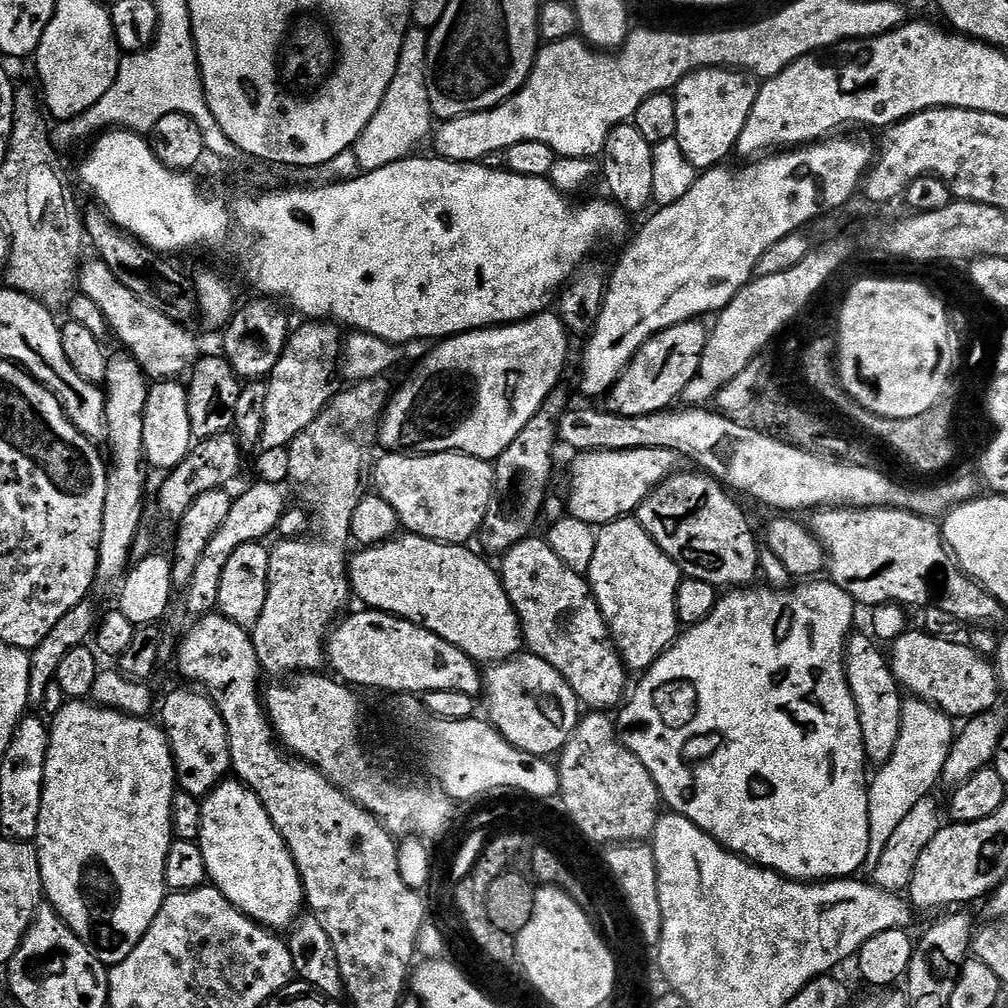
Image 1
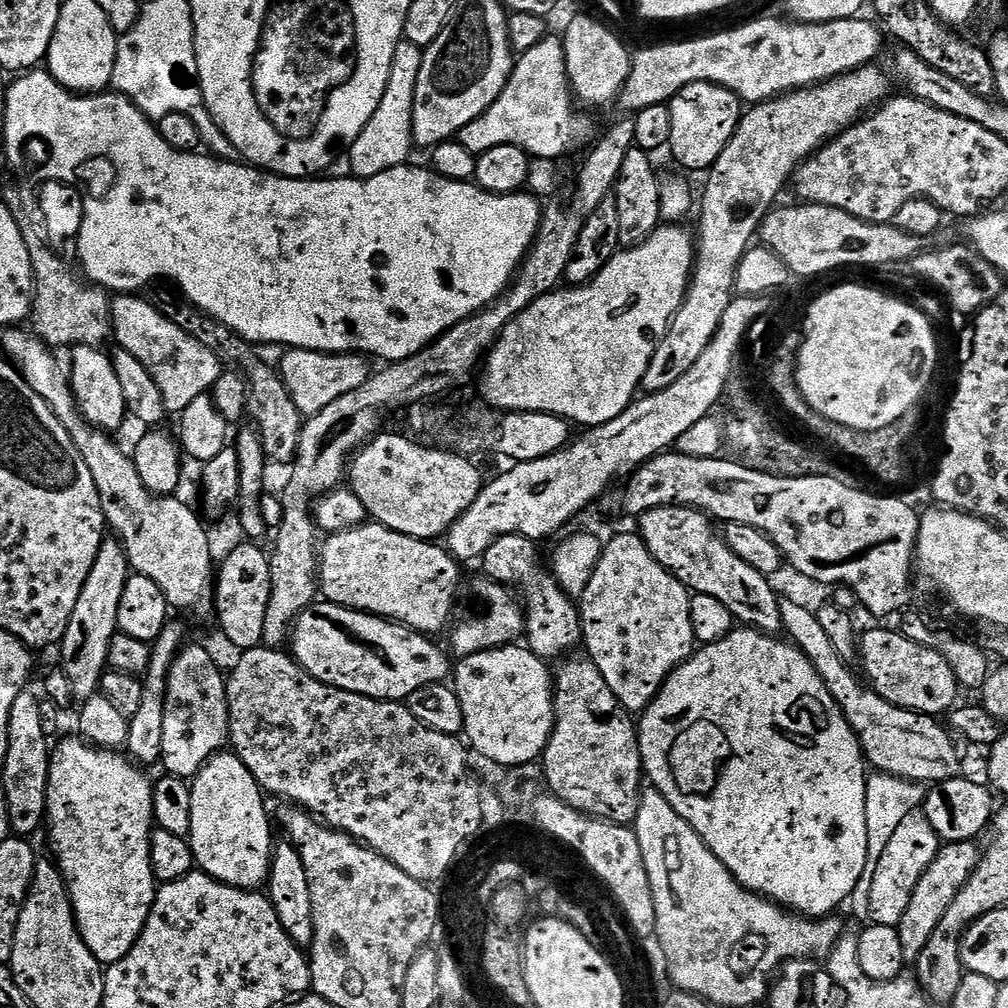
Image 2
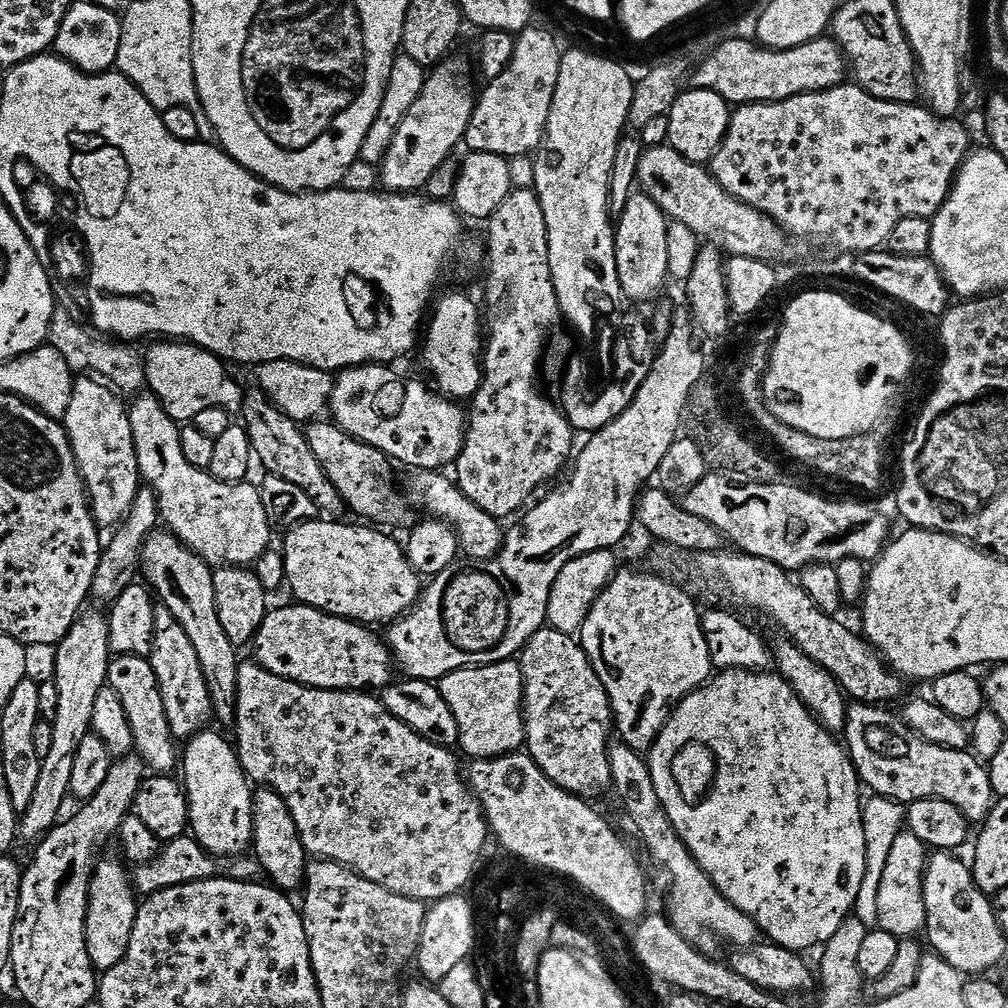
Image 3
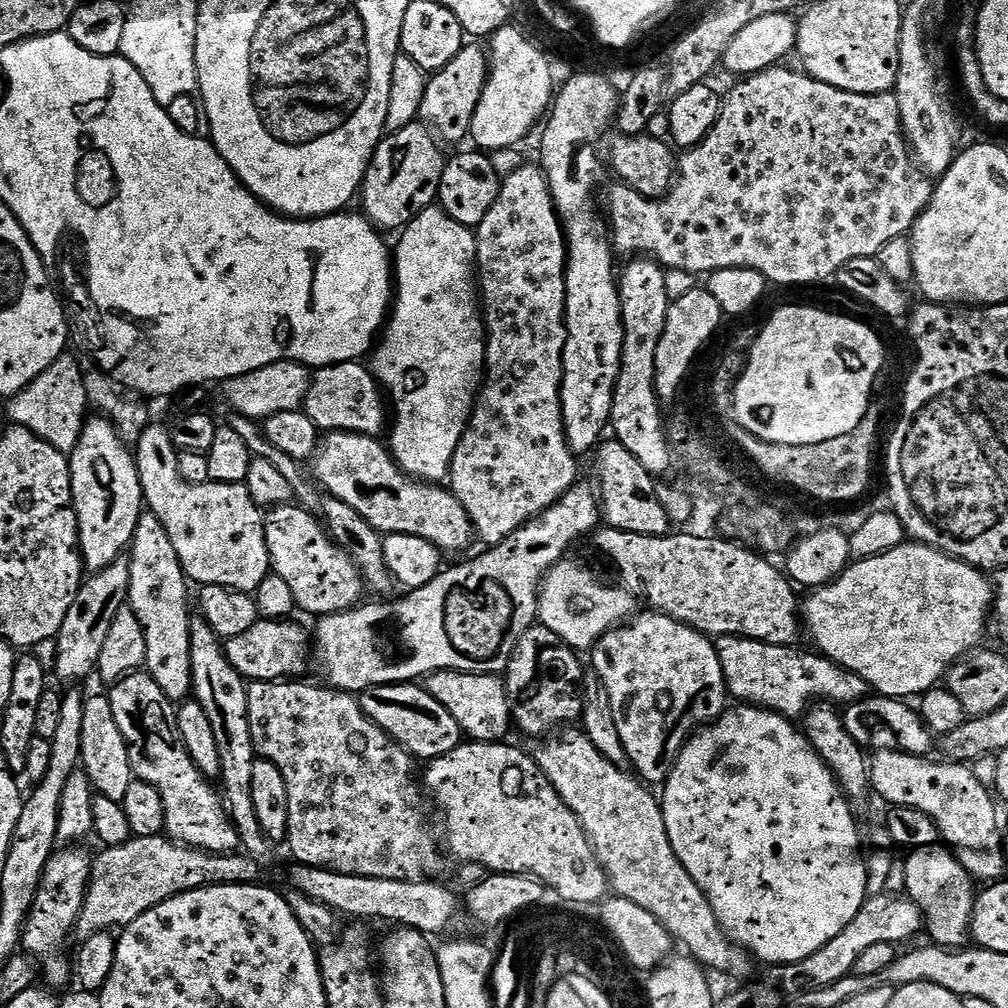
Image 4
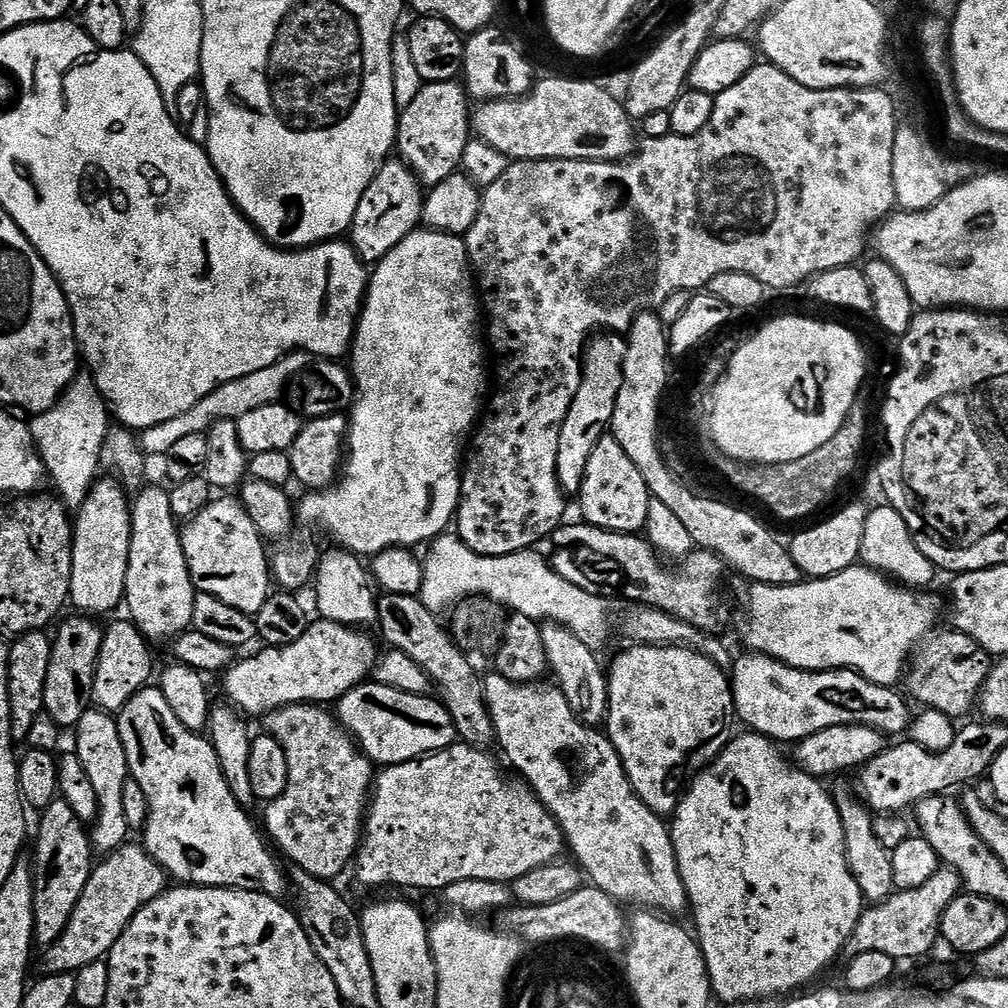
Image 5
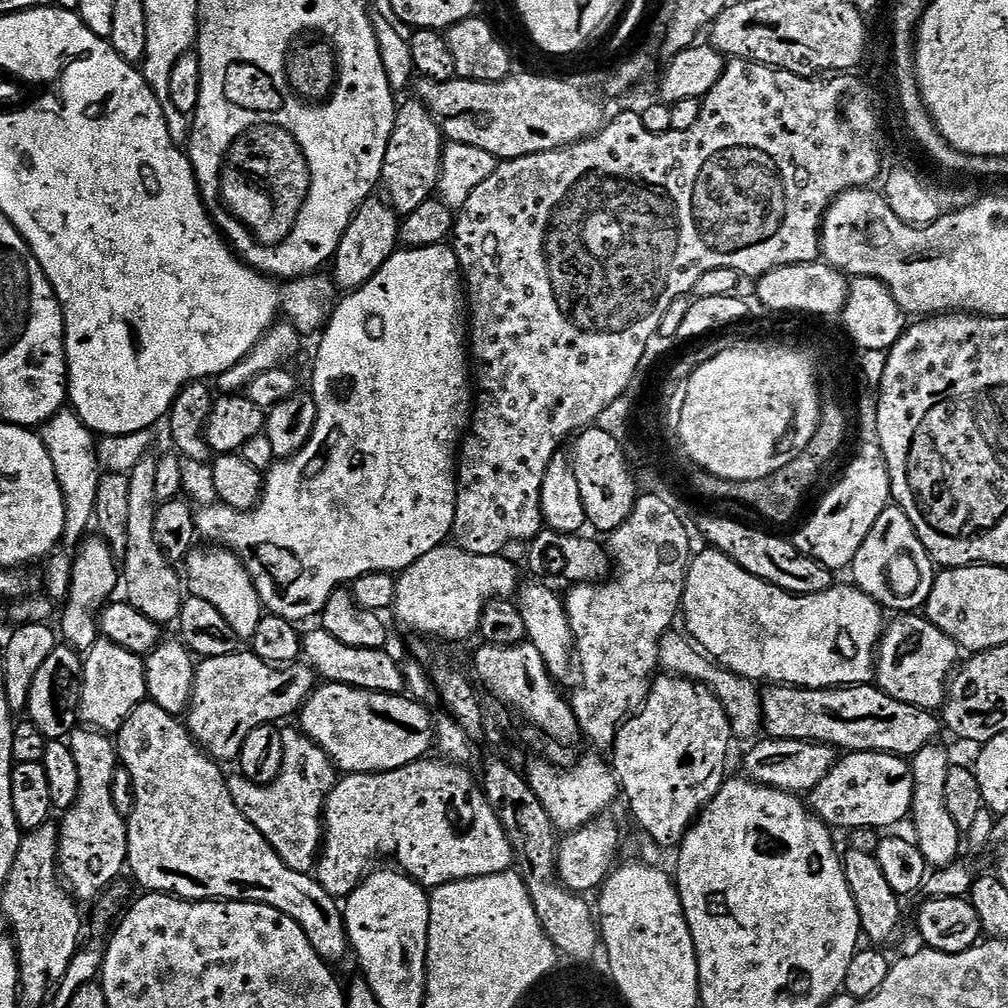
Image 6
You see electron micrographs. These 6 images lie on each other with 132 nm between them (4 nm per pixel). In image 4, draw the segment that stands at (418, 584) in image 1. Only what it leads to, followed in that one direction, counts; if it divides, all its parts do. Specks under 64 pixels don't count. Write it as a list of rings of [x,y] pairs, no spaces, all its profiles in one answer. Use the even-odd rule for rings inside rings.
[[[295,503],[280,504],[267,513],[264,533],[271,571],[278,578],[282,578],[286,586],[290,586],[290,590],[294,593],[294,602],[301,613],[309,612],[312,618],[319,618],[335,612],[344,612],[347,608],[357,607],[361,603],[360,595],[365,595],[366,585],[360,571],[354,566],[352,559],[335,544],[328,535],[325,525],[313,513],[307,512],[305,508]]]

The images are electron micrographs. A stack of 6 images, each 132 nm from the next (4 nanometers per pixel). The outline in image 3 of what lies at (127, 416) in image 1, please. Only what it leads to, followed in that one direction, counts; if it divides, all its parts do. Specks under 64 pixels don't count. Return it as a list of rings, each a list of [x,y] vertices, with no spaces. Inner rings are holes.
[[[85,611],[74,622],[74,626],[55,645],[56,673],[54,679],[58,686],[58,718],[52,721],[54,743],[50,754],[42,757],[42,774],[38,774],[38,786],[34,789],[34,799],[18,820],[18,836],[21,841],[39,841],[45,834],[56,827],[61,819],[60,811],[64,808],[64,799],[70,796],[70,773],[74,766],[74,754],[82,746],[82,738],[92,732],[94,718],[94,698],[108,682],[110,649],[108,646],[107,615]]]

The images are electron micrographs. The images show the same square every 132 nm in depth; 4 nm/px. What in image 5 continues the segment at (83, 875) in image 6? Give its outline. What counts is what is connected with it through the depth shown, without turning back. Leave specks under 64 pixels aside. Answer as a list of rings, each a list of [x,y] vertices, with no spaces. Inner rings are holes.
[[[99,710],[84,712],[76,724],[74,735],[76,735],[74,751],[82,762],[82,770],[86,770],[90,783],[94,785],[94,794],[98,796],[98,814],[90,832],[92,846],[97,853],[107,854],[116,848],[121,848],[130,835],[122,807],[122,790],[126,790],[126,782],[130,778],[126,750],[122,750],[122,738],[118,734],[116,716],[110,712]]]

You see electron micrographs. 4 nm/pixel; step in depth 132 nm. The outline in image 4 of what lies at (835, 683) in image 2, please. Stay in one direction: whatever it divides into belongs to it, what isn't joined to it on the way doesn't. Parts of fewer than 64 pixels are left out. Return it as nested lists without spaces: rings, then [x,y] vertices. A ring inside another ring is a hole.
[[[895,748],[873,751],[870,756],[871,791],[875,795],[877,792],[885,800],[885,805],[910,806],[922,810],[922,814],[930,814],[930,818],[934,818],[934,822],[938,826],[941,841],[955,852],[956,859],[971,874],[973,881],[995,882],[1005,875],[1004,844],[1000,841],[1000,824],[996,821],[997,801],[990,788],[978,782],[978,778],[974,776],[967,763],[943,763],[939,764],[936,758],[911,756],[905,752],[897,752]]]

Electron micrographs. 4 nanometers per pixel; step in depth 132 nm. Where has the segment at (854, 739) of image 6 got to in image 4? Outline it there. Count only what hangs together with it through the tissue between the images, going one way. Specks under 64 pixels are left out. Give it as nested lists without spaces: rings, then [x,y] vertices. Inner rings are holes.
[[[721,636],[715,641],[715,646],[729,693],[735,699],[737,696],[737,701],[769,708],[781,716],[803,717],[813,702],[823,700],[836,706],[847,706],[863,700],[870,692],[861,676],[848,672],[812,650],[795,652],[797,649],[792,646],[747,640],[744,636]]]

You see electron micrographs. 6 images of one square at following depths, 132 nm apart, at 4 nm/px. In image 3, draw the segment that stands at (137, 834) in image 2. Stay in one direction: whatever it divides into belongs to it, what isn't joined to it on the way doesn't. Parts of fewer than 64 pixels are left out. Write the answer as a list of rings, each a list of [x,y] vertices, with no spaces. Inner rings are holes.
[[[104,858],[97,863],[88,895],[88,913],[84,927],[86,950],[90,954],[93,968],[101,973],[110,971],[114,966],[118,966],[118,962],[122,962],[128,949],[128,939],[134,930],[138,907],[138,893],[130,879],[130,872],[127,872],[129,869],[117,860]]]

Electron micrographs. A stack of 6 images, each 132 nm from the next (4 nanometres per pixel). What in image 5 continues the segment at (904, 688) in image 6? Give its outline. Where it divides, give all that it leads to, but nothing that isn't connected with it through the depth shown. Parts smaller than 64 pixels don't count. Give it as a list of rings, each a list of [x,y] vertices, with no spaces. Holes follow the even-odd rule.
[[[955,630],[940,631],[933,631],[920,641],[910,657],[902,684],[908,687],[907,695],[913,701],[916,699],[920,706],[933,708],[953,718],[961,718],[972,707],[977,707],[978,697],[994,664],[989,653],[980,648],[974,638]]]

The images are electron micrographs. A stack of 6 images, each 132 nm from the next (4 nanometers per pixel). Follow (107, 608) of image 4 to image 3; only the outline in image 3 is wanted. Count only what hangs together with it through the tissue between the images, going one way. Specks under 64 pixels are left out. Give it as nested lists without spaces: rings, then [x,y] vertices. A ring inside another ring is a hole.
[[[142,486],[136,492],[131,512],[128,513],[123,523],[113,531],[117,532],[113,534],[112,541],[109,544],[107,541],[106,547],[100,553],[98,570],[94,574],[92,583],[91,599],[93,601],[97,600],[98,603],[104,604],[103,606],[111,606],[121,596],[122,590],[126,590],[126,586],[137,583],[138,573],[142,568],[144,544],[148,537],[157,531],[160,523],[158,498],[152,488]]]

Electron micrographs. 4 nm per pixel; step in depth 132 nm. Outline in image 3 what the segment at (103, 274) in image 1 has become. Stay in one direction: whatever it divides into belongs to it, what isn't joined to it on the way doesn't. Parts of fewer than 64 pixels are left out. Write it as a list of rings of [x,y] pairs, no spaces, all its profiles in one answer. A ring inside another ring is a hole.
[[[152,342],[148,346],[148,353],[145,351],[142,356],[144,380],[152,395],[160,399],[166,414],[170,414],[172,420],[192,422],[198,414],[202,414],[202,410],[211,408],[225,408],[230,414],[241,411],[244,392],[236,385],[235,378],[227,372],[229,369],[225,361],[213,352],[187,342]]]

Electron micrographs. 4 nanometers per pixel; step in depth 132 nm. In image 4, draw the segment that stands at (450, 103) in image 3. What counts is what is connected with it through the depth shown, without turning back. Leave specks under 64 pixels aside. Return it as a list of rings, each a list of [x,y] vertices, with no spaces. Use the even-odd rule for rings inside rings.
[[[423,122],[387,133],[380,141],[368,162],[368,172],[364,175],[362,185],[363,215],[367,216],[377,229],[403,230],[414,217],[422,214],[422,210],[437,203],[446,163],[446,156],[440,153],[439,147],[441,148],[441,145],[437,137],[430,134],[428,125]]]

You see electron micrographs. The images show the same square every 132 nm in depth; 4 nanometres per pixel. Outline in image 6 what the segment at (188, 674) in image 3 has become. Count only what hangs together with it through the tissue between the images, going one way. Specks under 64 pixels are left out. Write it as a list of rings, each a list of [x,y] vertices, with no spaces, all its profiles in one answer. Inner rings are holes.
[[[149,458],[138,462],[130,473],[130,530],[128,531],[128,548],[122,553],[122,588],[128,591],[127,603],[133,604],[146,618],[150,618],[158,625],[167,626],[168,623],[179,621],[180,611],[186,599],[186,588],[182,583],[182,576],[176,573],[177,565],[168,559],[156,537],[156,466],[157,461]]]

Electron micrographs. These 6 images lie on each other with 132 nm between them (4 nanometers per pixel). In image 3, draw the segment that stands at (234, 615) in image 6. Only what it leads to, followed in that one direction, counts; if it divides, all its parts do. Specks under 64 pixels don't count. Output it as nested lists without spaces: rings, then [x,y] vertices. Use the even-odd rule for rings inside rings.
[[[144,390],[135,397],[136,400],[128,408],[130,430],[134,434],[134,450],[138,458],[140,475],[143,483],[154,490],[160,507],[160,519],[163,527],[171,535],[177,536],[181,542],[194,554],[198,554],[213,569],[218,568],[248,568],[255,565],[256,559],[269,551],[274,535],[272,523],[266,518],[266,509],[262,506],[259,487],[241,482],[238,484],[224,484],[212,477],[212,473],[190,466],[186,462],[186,454],[182,454],[180,441],[181,425],[166,414],[162,402],[151,391]]]

